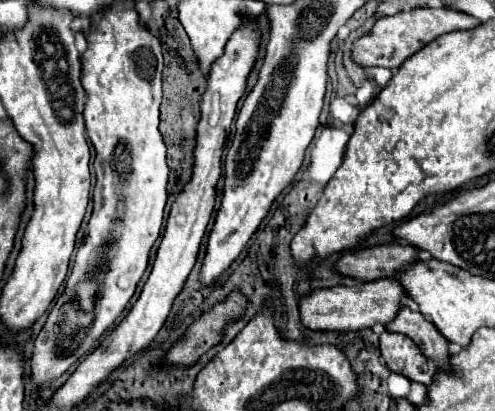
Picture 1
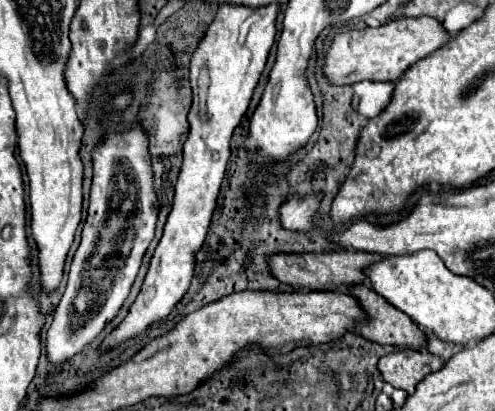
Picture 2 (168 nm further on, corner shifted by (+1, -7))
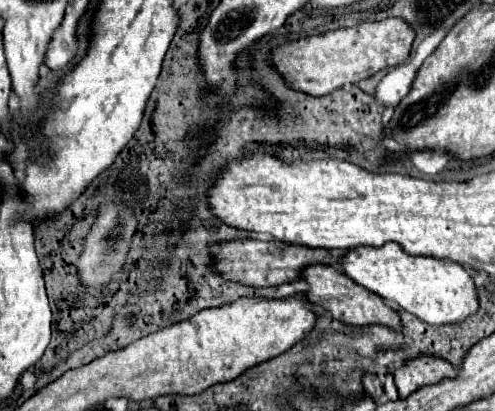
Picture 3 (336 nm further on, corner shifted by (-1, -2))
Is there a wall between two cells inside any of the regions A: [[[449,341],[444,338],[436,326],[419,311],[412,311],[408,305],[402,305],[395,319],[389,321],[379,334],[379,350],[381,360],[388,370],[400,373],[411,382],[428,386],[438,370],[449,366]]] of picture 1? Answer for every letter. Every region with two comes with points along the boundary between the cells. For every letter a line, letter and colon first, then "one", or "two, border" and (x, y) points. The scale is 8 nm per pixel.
A: two, border (383, 329), (389, 332), (405, 334), (426, 357), (435, 363), (438, 369)

